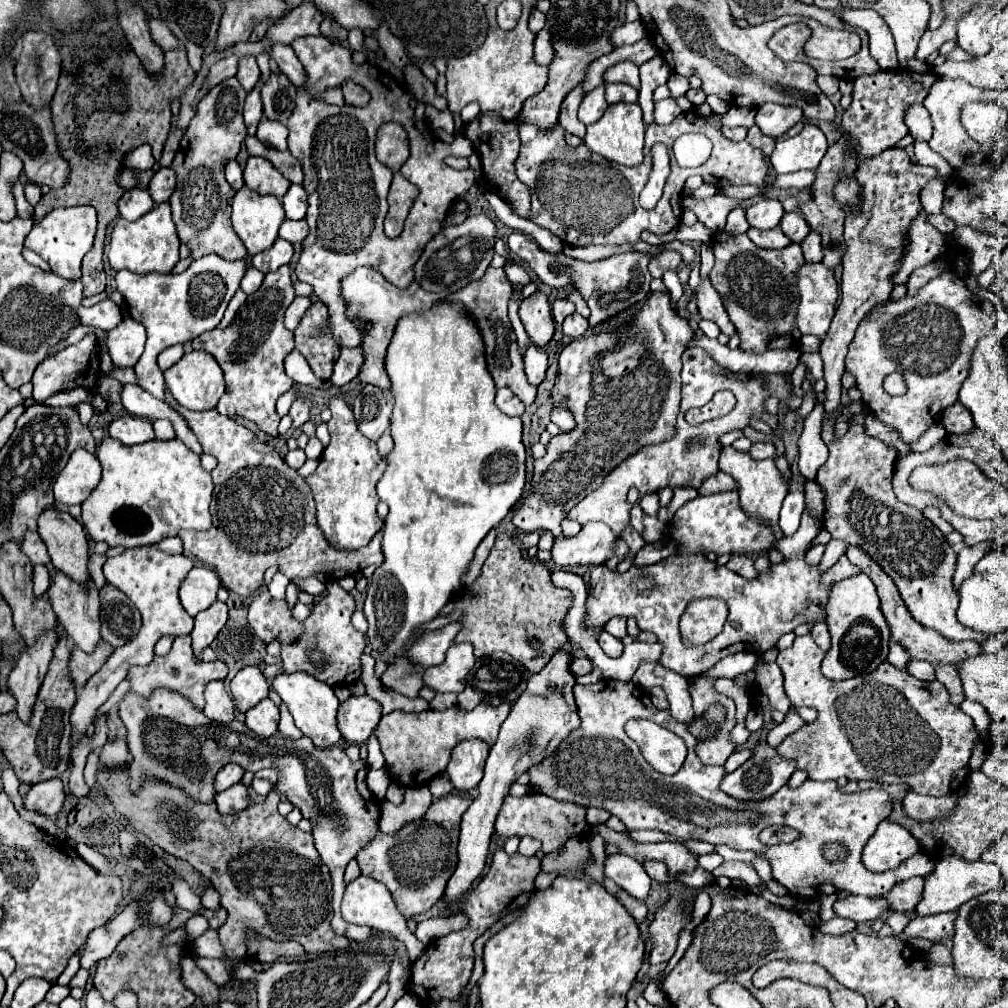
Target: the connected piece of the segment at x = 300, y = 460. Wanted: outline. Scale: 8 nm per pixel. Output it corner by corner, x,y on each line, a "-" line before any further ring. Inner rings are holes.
298,448
298,450
290,450
288,454
286,454
286,464
290,466
290,468
294,468
294,470
298,470
304,462
306,462
306,454

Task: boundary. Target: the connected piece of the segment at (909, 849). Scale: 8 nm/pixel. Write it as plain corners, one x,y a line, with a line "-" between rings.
884,820
868,838
862,852
862,864
872,872
886,872
914,856
918,850
918,840
908,830

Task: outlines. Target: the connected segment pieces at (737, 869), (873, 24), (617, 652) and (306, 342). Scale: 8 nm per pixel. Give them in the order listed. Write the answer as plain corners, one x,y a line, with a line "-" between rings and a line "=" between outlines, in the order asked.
722,862
718,866
718,876
728,876
730,880
740,878
750,886
758,886
760,884
760,876
756,874
752,864
748,864
748,862
=
838,8
836,16
846,20
846,24
864,28
868,32
868,36
870,36
870,54
878,62
880,70
896,70
898,68
892,34
890,34
886,22
874,10
=
608,632
600,634
600,640
598,640
598,642
600,642
602,650
604,650
610,658
620,658
622,652
624,652
624,644
622,644
618,638
608,636
=
314,302
294,330
296,350
306,358
312,372
328,380
332,366
340,354
340,346
324,326
328,324
328,308
324,302

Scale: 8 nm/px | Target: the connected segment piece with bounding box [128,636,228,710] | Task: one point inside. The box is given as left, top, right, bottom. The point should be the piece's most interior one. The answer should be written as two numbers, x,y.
178,671

